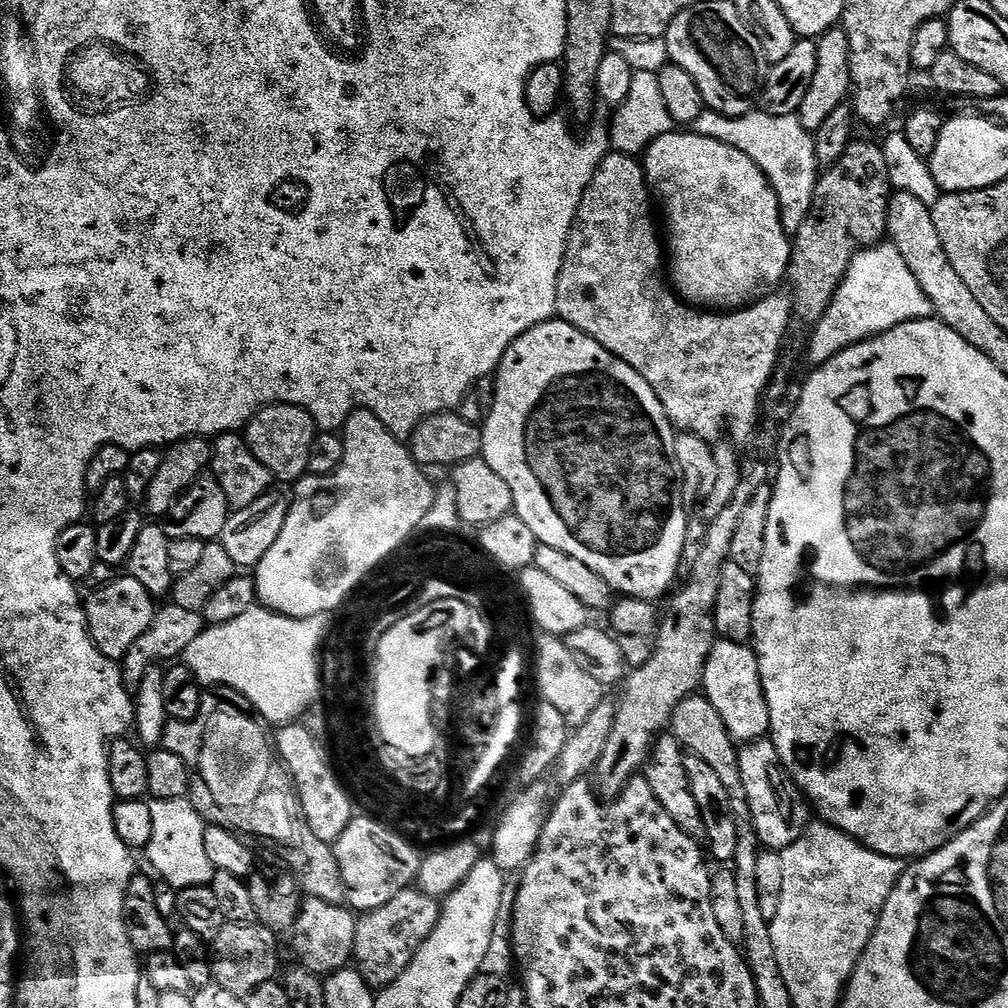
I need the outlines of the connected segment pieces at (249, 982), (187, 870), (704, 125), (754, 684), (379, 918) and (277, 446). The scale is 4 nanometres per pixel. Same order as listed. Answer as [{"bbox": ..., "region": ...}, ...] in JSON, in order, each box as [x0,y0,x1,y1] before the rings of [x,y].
[{"bbox":[211,922,280,997],"region":[[[235,922],[225,923],[224,929],[216,935],[214,941],[214,955],[211,957],[212,978],[215,984],[222,986],[222,990],[230,990],[230,994],[238,994],[247,997],[249,992],[254,991],[258,986],[275,981],[276,967],[280,964],[280,948],[276,945],[277,933],[265,928],[259,922],[250,924],[238,924]]]},{"bbox":[146,798,216,890],"region":[[[188,798],[166,799],[151,801],[150,806],[154,833],[146,855],[155,870],[176,890],[211,883],[216,871],[206,853],[207,825],[195,803]]]},{"bbox":[694,110,818,222],"region":[[[753,110],[747,116],[705,114],[696,119],[694,131],[700,136],[721,140],[745,152],[764,171],[780,197],[785,221],[792,222],[796,212],[804,214],[809,211],[818,179],[818,157],[813,133],[805,128],[799,115],[771,116],[763,110]]]},{"bbox":[702,639,772,745],"region":[[[717,639],[704,667],[702,692],[712,703],[714,710],[722,714],[722,722],[726,722],[726,730],[732,735],[733,741],[745,745],[769,735],[772,723],[764,697],[764,686],[760,681],[758,658],[747,643]]]},{"bbox":[352,886,441,990],"region":[[[409,886],[394,894],[386,906],[378,906],[378,910],[370,910],[357,919],[352,955],[355,967],[368,985],[383,990],[403,974],[414,954],[418,954],[422,942],[430,938],[434,926],[440,921],[441,907],[437,897],[428,896],[419,887]]]},{"bbox":[246,404,317,486],"region":[[[270,404],[248,421],[246,439],[254,458],[270,470],[273,478],[292,486],[303,476],[309,475],[310,446],[314,446],[317,431],[316,419],[305,408],[297,404]]]}]

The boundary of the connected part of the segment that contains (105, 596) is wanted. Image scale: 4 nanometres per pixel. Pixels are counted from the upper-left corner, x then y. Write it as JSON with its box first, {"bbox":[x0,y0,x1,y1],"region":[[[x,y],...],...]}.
{"bbox":[84,574,157,662],"region":[[[127,574],[95,589],[92,597],[87,597],[84,613],[88,619],[88,632],[92,641],[106,654],[106,658],[120,662],[125,654],[146,634],[146,630],[156,620],[157,601],[148,593],[146,586]]]}

